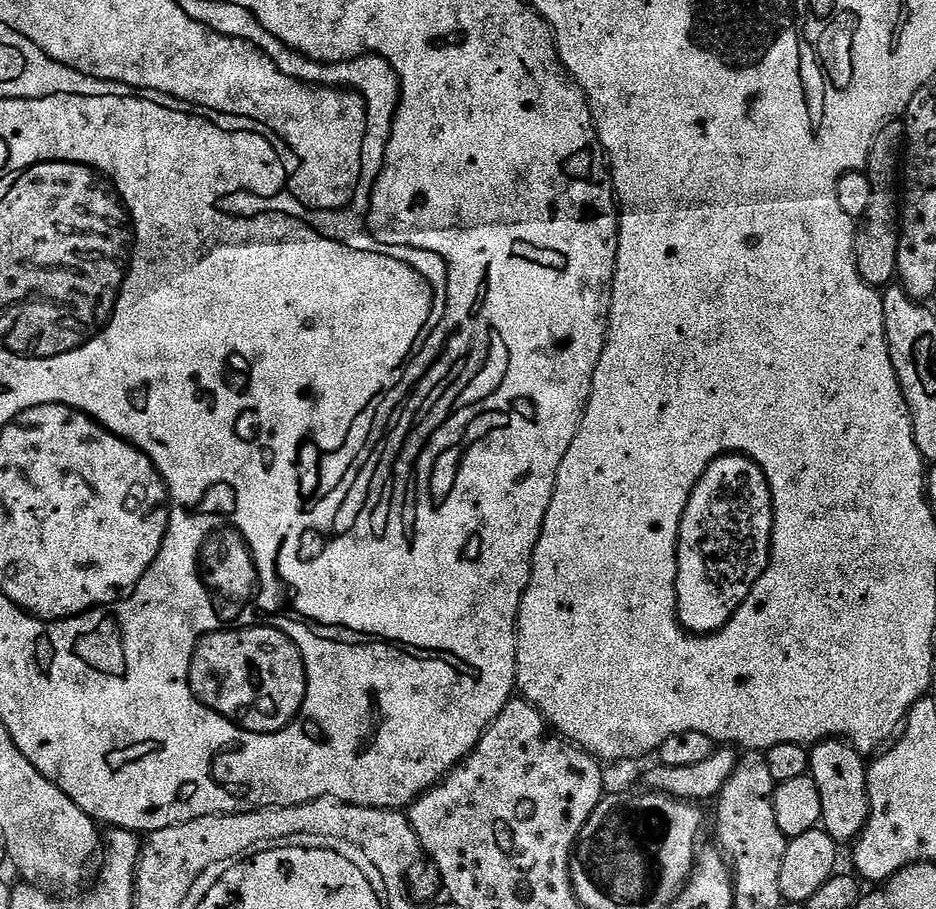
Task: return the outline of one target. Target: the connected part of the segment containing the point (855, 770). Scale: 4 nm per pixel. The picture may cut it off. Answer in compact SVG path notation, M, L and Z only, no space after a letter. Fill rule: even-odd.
M833 738L811 745L808 767L822 798L820 819L824 831L837 842L855 841L868 821L868 769L861 753L846 740Z

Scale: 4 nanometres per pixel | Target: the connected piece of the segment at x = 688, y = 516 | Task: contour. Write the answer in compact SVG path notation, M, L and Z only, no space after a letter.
M719 456L695 484L683 511L676 554L676 606L680 624L695 635L711 635L729 623L754 582L765 572L771 556L773 502L765 474L748 456Z

